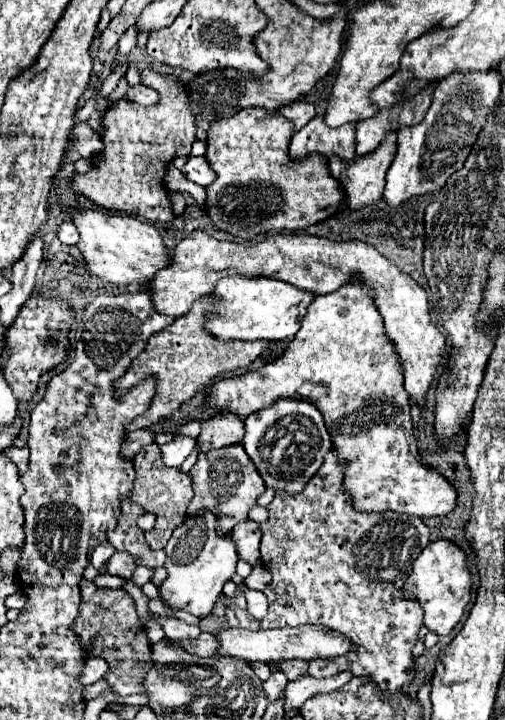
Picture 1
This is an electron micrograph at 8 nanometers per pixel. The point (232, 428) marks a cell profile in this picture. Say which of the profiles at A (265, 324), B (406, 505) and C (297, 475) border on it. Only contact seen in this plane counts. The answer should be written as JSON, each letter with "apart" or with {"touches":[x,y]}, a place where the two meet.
{"A":"apart","B":{"touches":[231,412]},"C":{"touches":[243,430]}}

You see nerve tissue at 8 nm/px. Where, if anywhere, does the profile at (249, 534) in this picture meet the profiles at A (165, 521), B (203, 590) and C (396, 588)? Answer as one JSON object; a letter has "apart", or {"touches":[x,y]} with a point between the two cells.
{"A":"apart","B":{"touches":[235,545]},"C":{"touches":[260,542]}}

